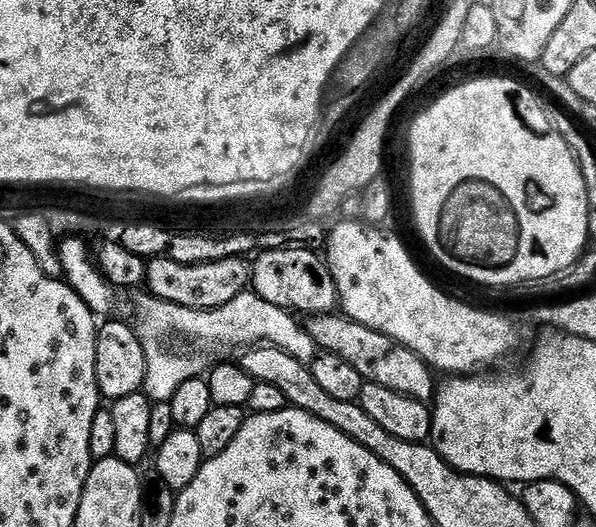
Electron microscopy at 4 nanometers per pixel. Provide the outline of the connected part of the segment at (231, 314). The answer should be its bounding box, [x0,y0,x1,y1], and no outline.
[134,290,318,404]

